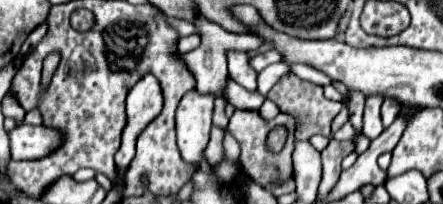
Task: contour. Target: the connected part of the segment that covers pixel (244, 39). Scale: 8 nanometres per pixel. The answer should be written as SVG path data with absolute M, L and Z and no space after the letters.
M200 16L200 22L196 22L196 28L202 30L202 44L198 50L184 54L184 62L186 66L190 66L194 78L196 78L196 90L200 94L212 94L212 96L222 96L224 98L224 90L226 90L226 82L230 78L228 74L228 66L226 66L226 50L234 48L234 50L242 50L242 52L250 52L250 50L260 50L262 44L266 42L264 38L258 38L256 34L228 34L222 26L216 26L216 22L208 20L206 16Z

